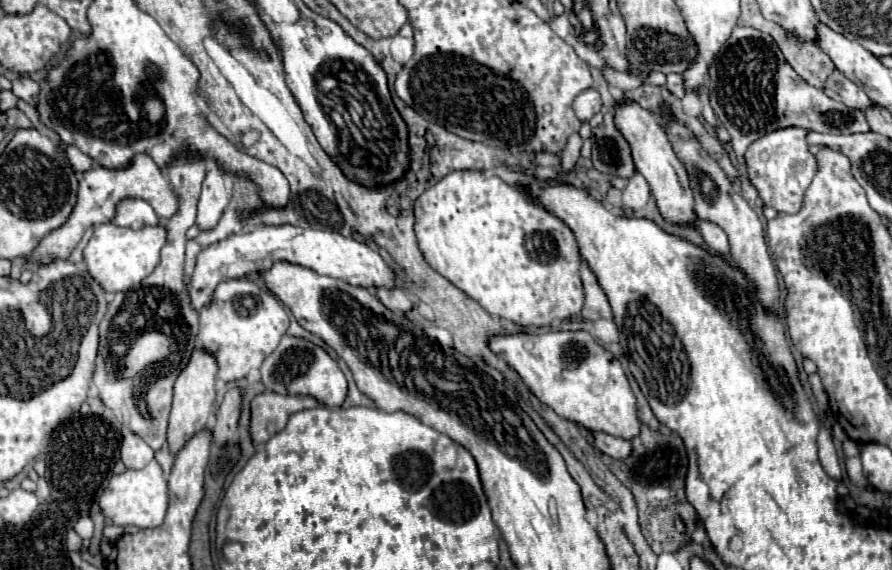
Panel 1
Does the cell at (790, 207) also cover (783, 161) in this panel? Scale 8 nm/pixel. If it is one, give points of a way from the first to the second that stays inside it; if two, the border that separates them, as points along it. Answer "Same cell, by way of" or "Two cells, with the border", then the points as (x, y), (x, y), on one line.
Same cell, by way of (778, 201)

